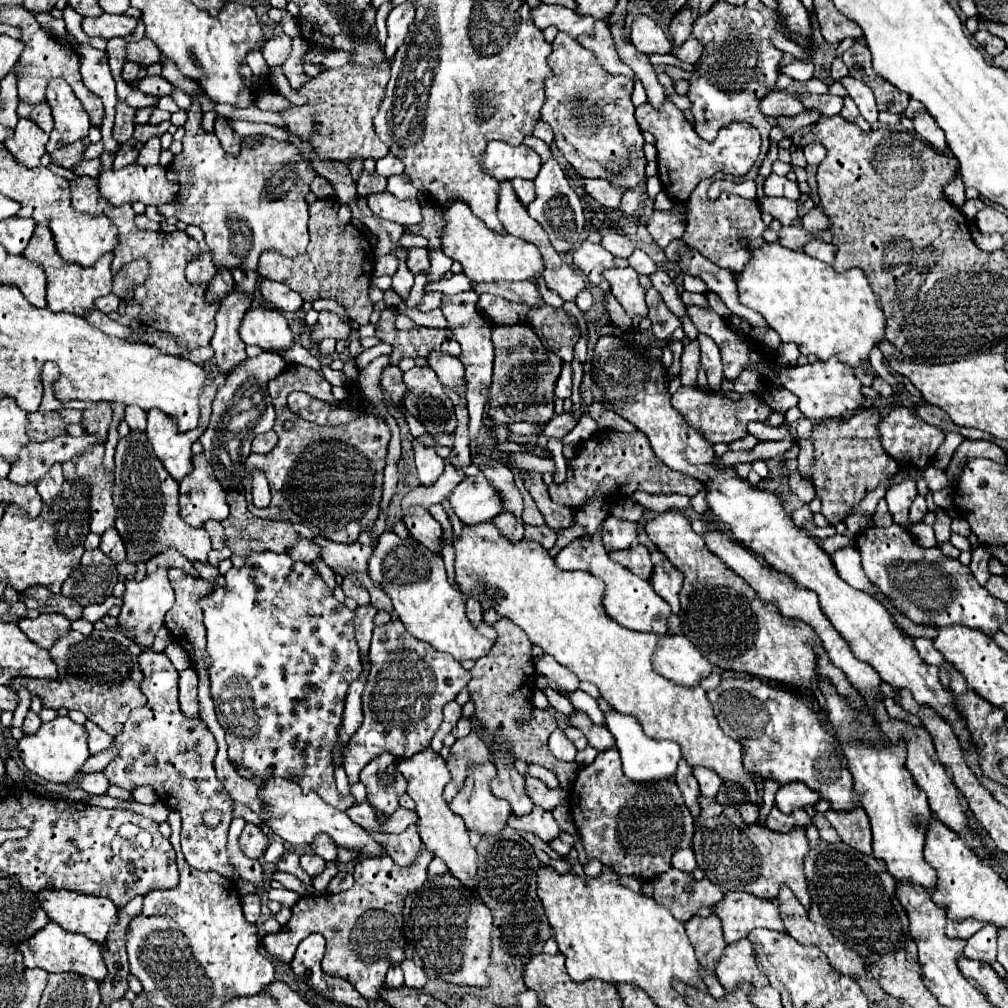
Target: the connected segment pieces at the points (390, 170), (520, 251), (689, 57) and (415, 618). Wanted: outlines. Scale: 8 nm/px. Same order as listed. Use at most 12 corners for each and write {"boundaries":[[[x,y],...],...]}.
{"boundaries":[[[393,154],[377,160],[377,174],[393,176],[403,172],[403,162]],[[461,200],[441,250],[477,282],[541,276],[539,250],[489,230]],[[695,36],[675,48],[681,62],[695,64],[703,56],[703,44]],[[383,532],[369,576],[417,640],[489,654],[443,558]]]}

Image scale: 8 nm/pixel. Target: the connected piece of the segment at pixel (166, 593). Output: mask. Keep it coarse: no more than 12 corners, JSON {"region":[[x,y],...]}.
{"region":[[167,570],[125,582],[119,626],[151,646],[175,602]]}

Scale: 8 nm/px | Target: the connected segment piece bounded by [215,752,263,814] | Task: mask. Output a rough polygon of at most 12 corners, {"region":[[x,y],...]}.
{"region":[[217,752],[215,772],[229,798],[263,812],[257,784],[241,778],[227,752]]}

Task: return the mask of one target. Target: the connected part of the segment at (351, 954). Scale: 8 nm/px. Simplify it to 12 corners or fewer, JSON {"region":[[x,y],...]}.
{"region":[[433,852],[409,866],[355,864],[341,894],[303,896],[265,946],[291,962],[327,940],[323,972],[377,1000],[403,960],[403,902]]}

